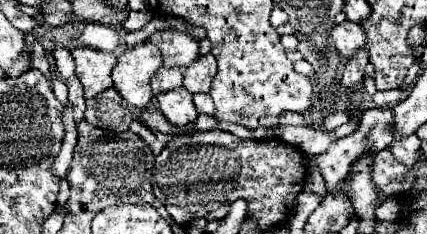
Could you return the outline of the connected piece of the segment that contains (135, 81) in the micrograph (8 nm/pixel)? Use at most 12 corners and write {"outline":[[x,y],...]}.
{"outline":[[150,39],[126,49],[112,71],[116,91],[144,109],[162,55]]}

